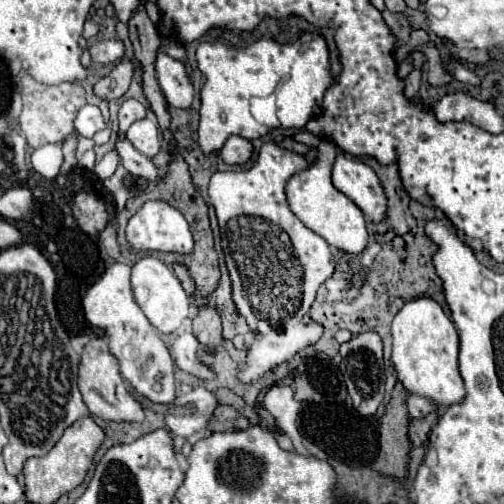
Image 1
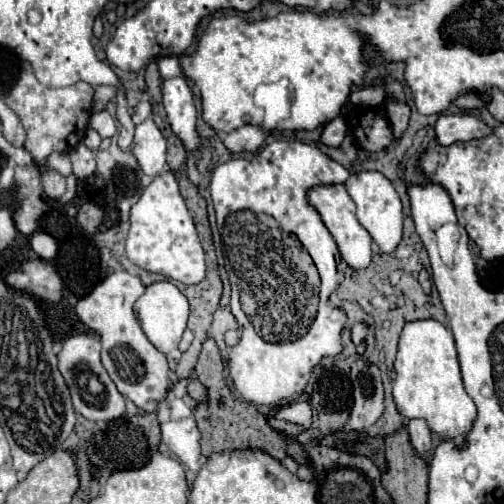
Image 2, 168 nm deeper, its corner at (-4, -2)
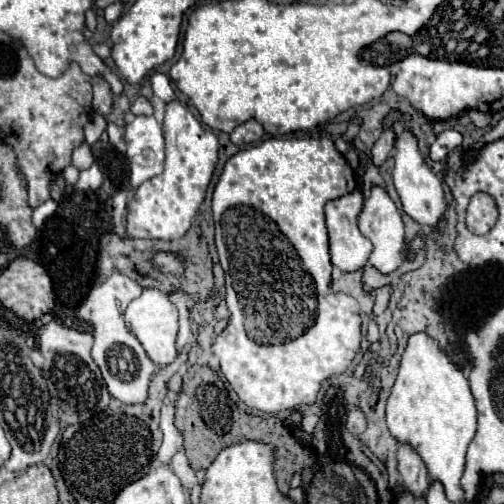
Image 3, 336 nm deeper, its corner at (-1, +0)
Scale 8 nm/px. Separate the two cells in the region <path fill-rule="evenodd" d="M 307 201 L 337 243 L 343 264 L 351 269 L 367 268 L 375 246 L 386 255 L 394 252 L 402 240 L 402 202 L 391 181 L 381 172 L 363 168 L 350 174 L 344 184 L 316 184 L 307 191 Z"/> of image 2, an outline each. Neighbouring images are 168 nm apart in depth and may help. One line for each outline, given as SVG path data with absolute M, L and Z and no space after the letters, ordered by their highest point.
M363 168L360 172L350 174L349 179L344 182L347 194L351 196L356 204L356 215L361 226L371 234L374 245L379 251L386 254L395 251L403 231L403 206L398 192L387 177L376 170Z
M316 184L307 191L307 201L319 214L323 224L329 230L329 234L337 243L343 264L355 270L367 268L372 261L374 240L357 220L356 204L347 194L344 184Z

